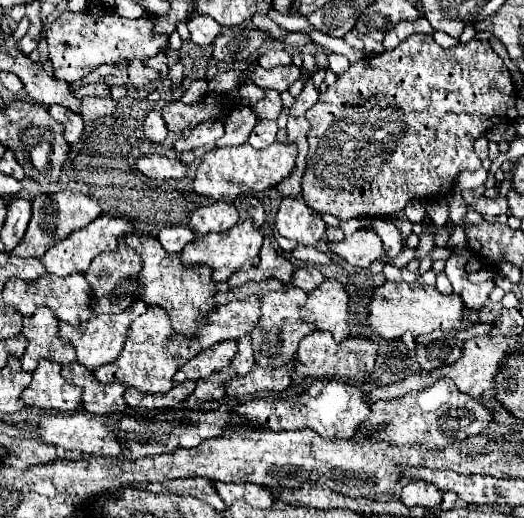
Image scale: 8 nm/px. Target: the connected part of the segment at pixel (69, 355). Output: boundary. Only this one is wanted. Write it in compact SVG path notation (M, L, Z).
M42 307L34 317L24 319L22 333L28 339L28 347L22 357L22 369L26 373L32 373L40 359L50 359L60 365L76 361L74 347L58 337L58 319L50 309Z

